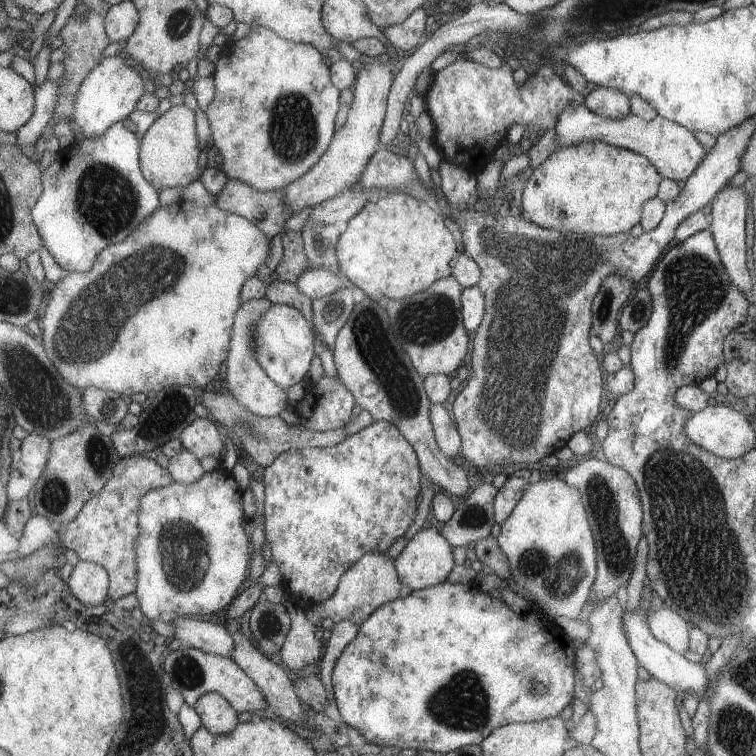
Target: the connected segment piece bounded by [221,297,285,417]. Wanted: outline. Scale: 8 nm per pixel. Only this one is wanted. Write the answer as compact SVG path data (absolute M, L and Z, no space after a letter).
M266 297L242 302L234 316L234 328L231 331L230 353L225 361L225 378L221 386L237 401L239 406L260 417L274 417L285 406L283 387L271 382L270 377L255 358L254 342L251 340L255 322L270 308L270 299Z

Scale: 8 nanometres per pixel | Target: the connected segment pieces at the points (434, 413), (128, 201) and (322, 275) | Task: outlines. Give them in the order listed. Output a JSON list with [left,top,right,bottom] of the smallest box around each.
[[430,404,460,459],[31,121,159,272],[294,267,343,299]]

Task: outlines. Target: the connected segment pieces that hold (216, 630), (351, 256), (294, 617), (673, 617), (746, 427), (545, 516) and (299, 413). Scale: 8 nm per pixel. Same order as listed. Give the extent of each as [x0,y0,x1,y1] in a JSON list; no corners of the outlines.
[[171,616,233,658],[334,192,457,303],[279,609,324,672],[647,606,692,653],[686,405,755,459],[496,478,596,620],[294,375,355,432]]

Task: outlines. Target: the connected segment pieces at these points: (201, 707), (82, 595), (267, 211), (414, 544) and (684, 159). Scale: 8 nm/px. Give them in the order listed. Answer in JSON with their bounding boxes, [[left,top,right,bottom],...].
[[193,692,238,734],[66,559,110,606],[215,177,291,238],[394,528,453,590],[552,102,707,184]]

